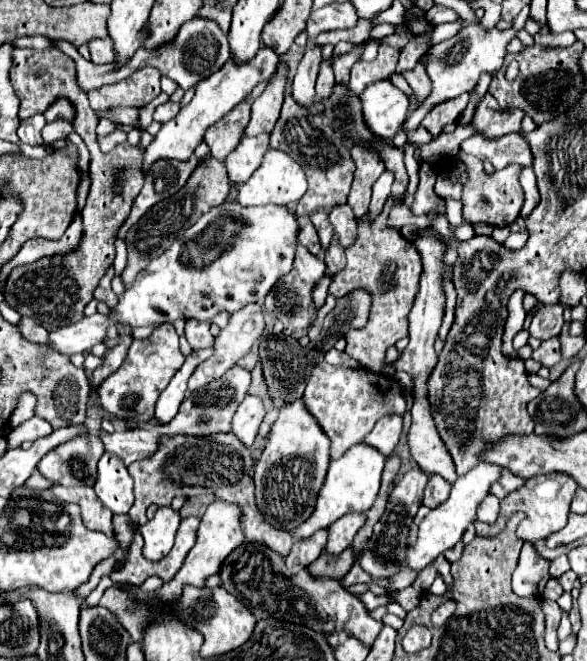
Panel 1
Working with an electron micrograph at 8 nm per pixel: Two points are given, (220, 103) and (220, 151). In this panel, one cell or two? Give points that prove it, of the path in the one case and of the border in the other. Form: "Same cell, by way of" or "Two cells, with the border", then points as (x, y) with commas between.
Two cells, with the border (204, 141), (205, 132), (209, 126), (212, 126), (231, 110), (234, 110), (235, 106), (238, 106), (243, 100), (248, 99)

